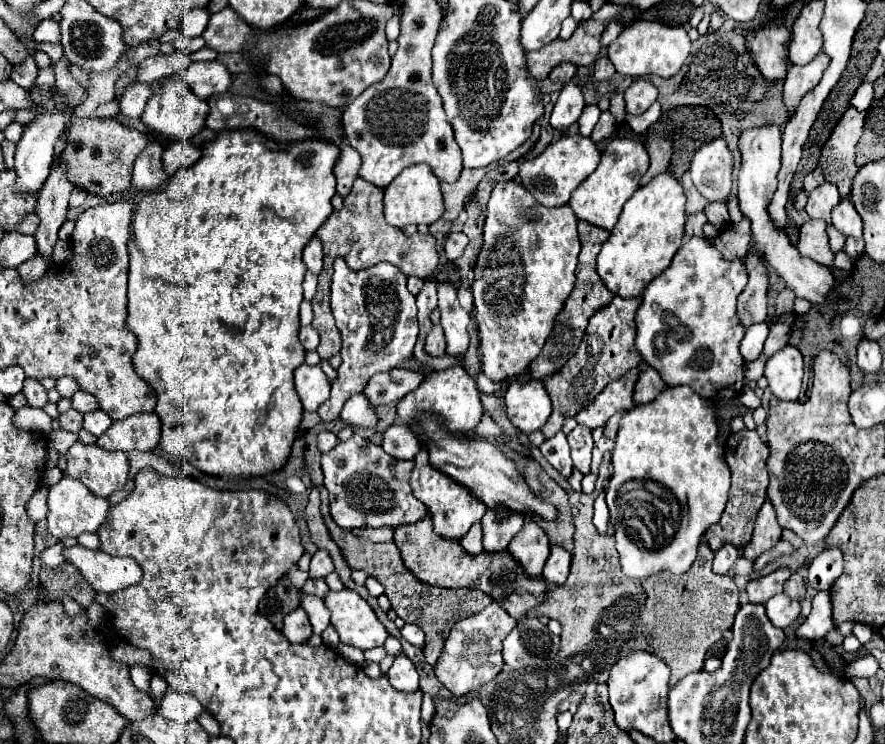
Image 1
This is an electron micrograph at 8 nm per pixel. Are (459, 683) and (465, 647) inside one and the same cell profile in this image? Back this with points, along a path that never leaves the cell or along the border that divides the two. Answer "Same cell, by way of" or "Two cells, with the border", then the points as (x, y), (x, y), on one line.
Same cell, by way of (463, 665)

